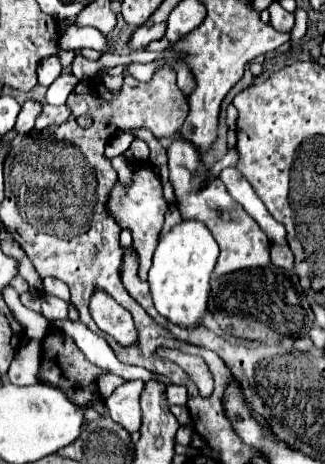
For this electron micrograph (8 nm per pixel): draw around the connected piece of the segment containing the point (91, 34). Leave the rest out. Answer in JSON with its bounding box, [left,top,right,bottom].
[61,17,113,53]

